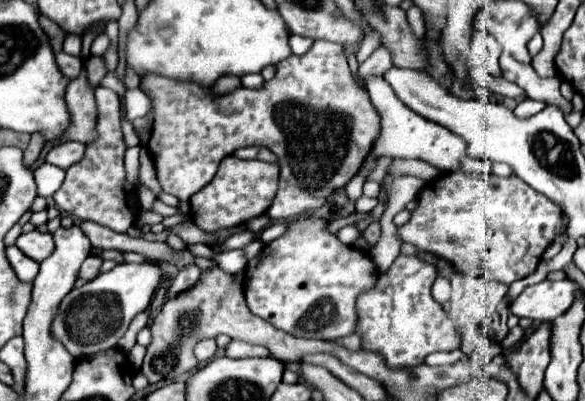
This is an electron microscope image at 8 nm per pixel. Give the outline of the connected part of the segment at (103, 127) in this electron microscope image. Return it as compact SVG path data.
M103 86L97 88L95 98L99 108L97 122L99 138L87 146L85 158L67 170L65 182L53 194L53 200L59 206L59 210L71 214L73 218L91 220L115 232L127 232L135 224L139 204L135 198L137 190L131 184L125 184L123 156L127 146L121 138L121 100L113 90Z

